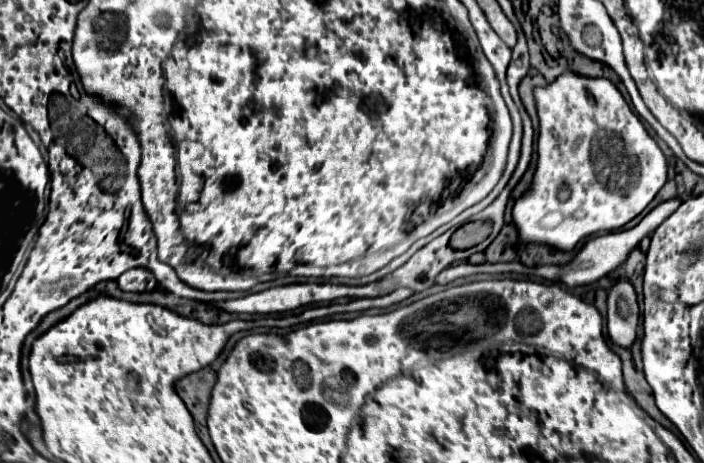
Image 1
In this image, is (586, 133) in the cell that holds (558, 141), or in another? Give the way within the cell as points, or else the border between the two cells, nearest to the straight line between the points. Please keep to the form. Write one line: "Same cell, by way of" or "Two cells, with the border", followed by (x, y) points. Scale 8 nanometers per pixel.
Same cell, by way of (571, 129)

